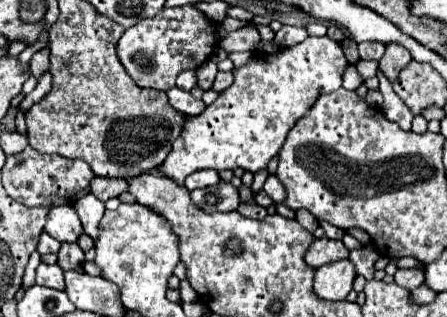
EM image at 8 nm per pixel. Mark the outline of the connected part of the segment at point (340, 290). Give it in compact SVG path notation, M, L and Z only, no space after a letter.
M349 259L323 265L315 271L315 295L325 301L343 301L353 289L355 275L355 265Z

